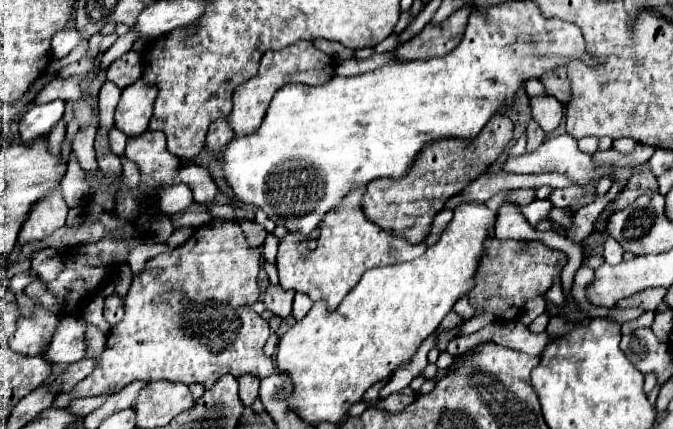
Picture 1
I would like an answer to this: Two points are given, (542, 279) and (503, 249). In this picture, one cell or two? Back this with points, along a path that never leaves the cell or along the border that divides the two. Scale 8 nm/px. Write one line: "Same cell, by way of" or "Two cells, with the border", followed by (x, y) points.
Same cell, by way of (517, 282)

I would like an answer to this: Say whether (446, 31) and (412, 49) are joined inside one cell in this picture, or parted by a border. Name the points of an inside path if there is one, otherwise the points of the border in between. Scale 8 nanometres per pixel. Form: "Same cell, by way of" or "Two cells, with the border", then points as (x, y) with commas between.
Same cell, by way of (417, 53)

